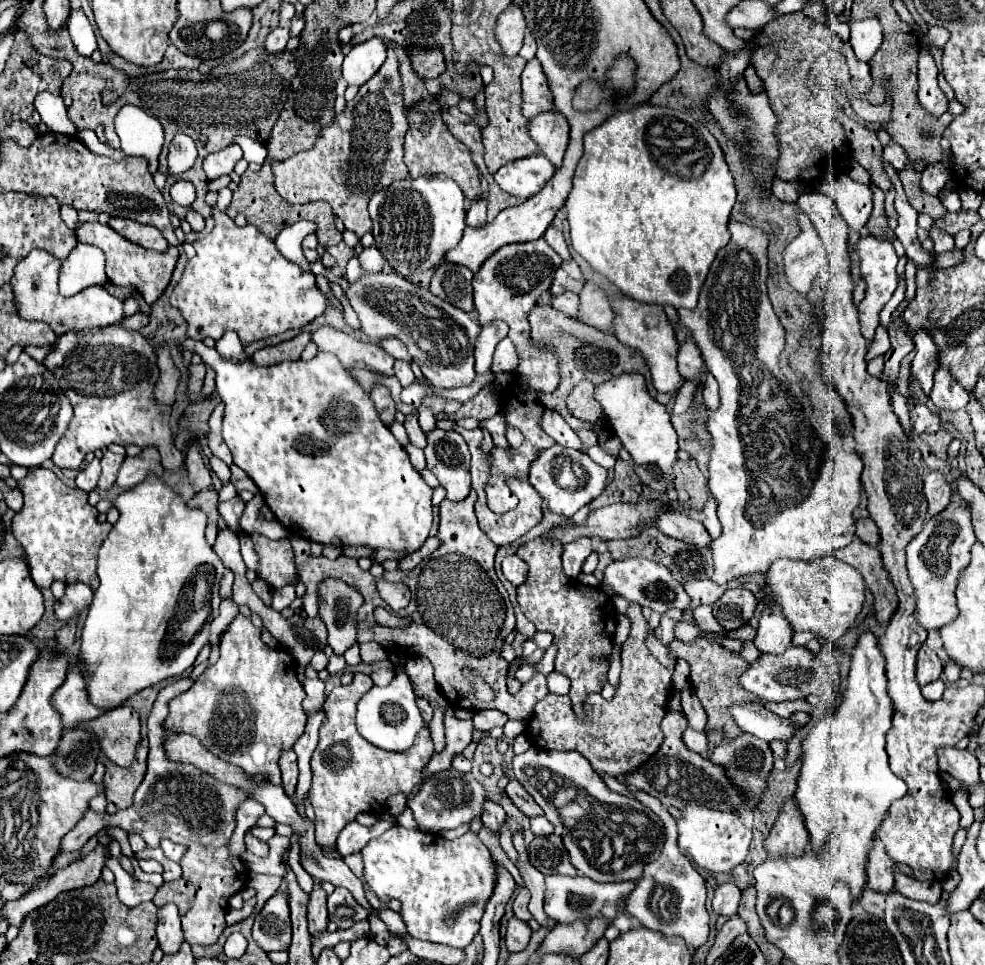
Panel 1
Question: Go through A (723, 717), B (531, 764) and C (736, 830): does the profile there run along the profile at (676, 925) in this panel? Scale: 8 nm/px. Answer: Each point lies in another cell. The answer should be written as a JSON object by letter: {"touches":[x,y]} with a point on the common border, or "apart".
{"A":"apart","B":{"touches":[664,833]},"C":{"touches":[681,850]}}

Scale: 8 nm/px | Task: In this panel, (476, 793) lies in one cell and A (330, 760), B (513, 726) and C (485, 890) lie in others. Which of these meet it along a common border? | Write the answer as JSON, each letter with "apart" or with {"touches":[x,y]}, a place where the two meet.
{"A":{"touches":[415,788]},"B":"apart","C":{"touches":[428,831]}}

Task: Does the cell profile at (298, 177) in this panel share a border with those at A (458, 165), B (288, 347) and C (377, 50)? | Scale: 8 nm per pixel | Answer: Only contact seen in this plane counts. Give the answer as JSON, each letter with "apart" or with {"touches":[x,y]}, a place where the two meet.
{"A":{"touches":[403,144]},"B":"apart","C":{"touches":[378,69]}}

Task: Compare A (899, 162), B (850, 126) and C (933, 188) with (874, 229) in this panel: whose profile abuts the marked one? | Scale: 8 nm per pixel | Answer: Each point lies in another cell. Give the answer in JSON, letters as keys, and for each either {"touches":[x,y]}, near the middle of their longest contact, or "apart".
{"A":"apart","B":{"touches":[884,203]},"C":"apart"}

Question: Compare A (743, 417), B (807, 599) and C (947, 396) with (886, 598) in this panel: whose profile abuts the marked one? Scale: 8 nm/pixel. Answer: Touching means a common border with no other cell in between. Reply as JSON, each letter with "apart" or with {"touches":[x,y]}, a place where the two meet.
{"A":{"touches":[842,547]},"B":{"touches":[853,567]},"C":"apart"}

